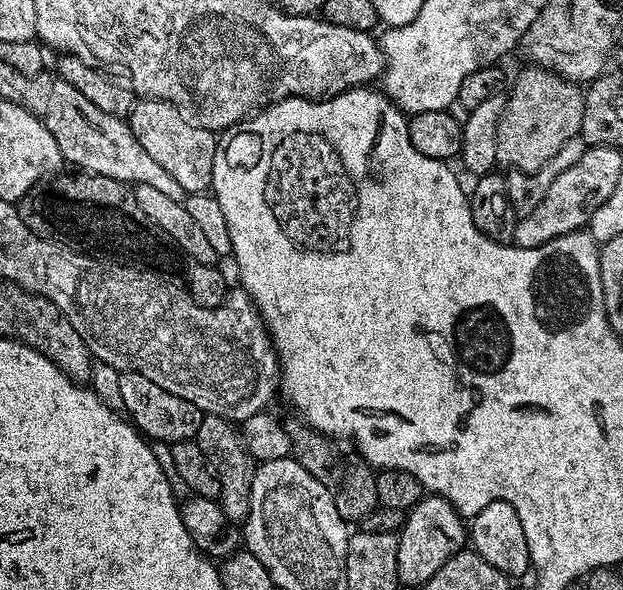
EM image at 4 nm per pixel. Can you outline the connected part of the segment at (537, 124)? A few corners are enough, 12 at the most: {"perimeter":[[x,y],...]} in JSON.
{"perimeter":[[525,67],[505,97],[497,165],[539,171],[580,134],[584,92]]}

